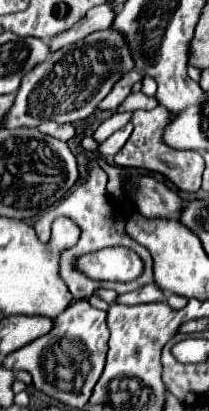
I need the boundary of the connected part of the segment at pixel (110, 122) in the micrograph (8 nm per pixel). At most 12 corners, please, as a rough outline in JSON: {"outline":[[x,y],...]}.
{"outline":[[113,114],[93,132],[95,142],[103,142],[123,124],[131,114]]}

